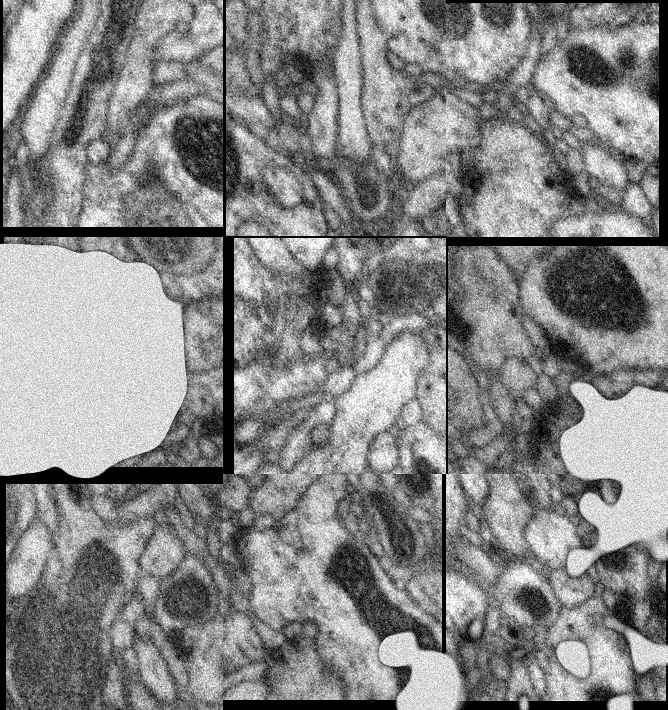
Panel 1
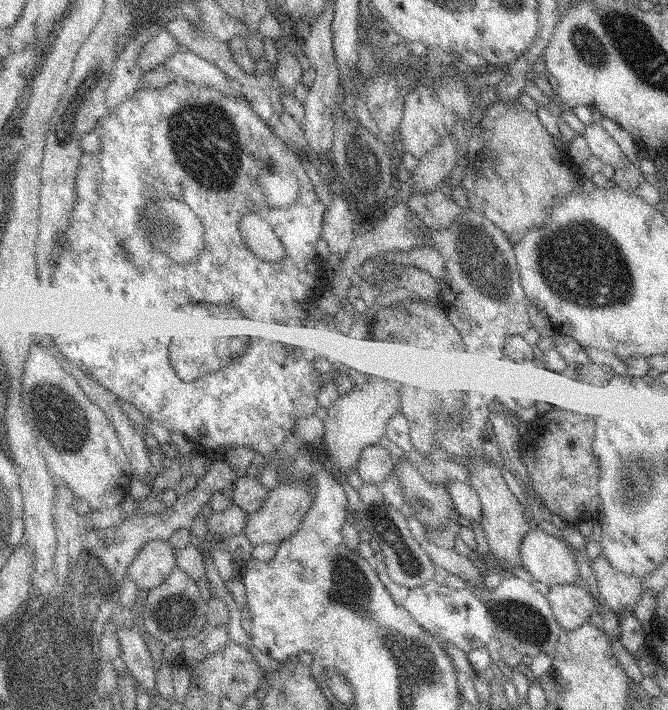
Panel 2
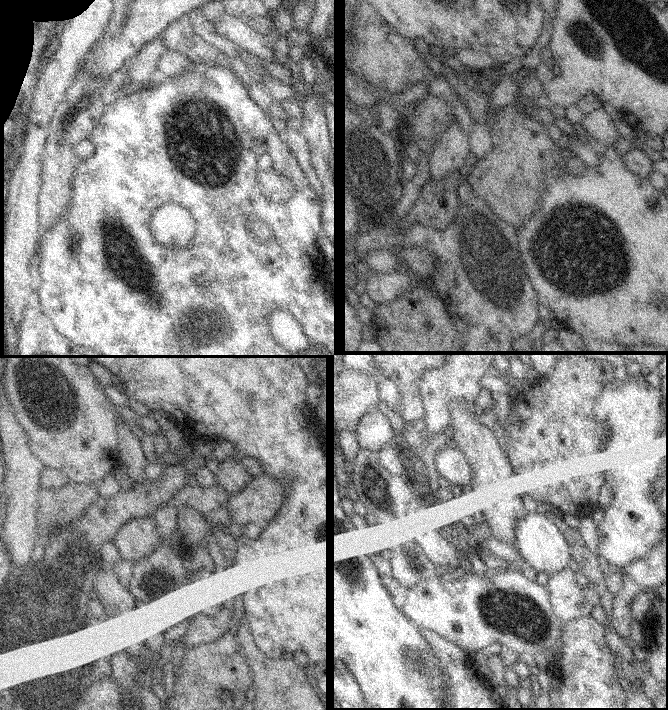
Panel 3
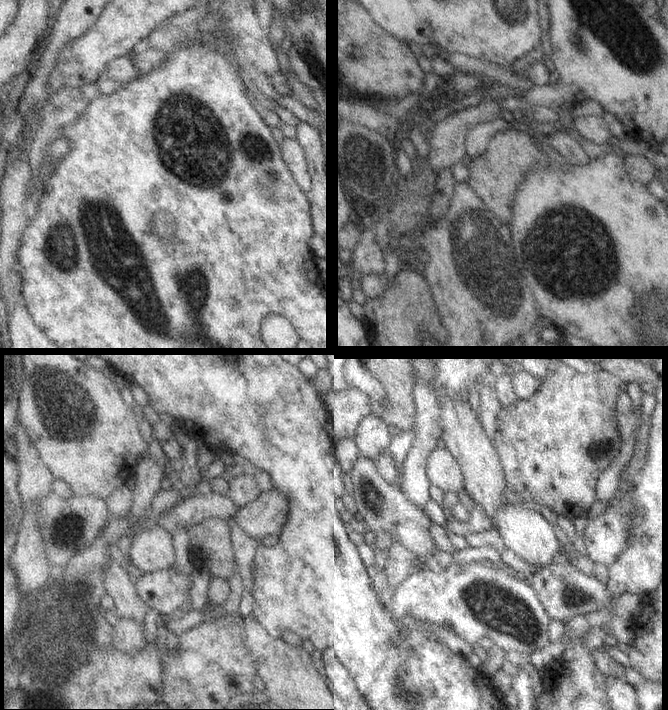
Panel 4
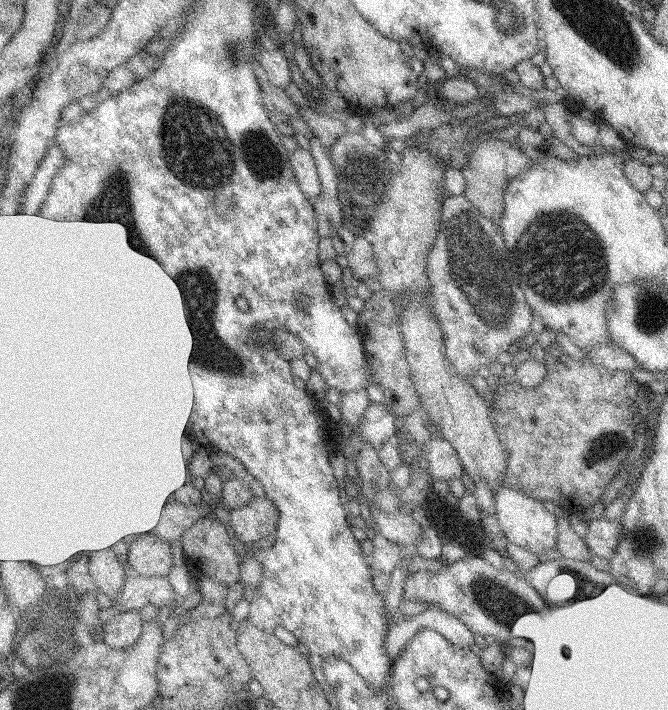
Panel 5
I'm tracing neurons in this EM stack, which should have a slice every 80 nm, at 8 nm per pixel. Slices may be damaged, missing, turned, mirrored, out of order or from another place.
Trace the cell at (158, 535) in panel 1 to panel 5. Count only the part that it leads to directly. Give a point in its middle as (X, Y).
(149, 556)

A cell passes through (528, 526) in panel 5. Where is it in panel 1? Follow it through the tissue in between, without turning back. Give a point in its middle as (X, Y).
(554, 539)

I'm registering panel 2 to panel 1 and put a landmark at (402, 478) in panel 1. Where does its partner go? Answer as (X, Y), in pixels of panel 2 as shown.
(405, 505)

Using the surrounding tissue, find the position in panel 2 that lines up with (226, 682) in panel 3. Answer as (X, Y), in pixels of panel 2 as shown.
(229, 691)

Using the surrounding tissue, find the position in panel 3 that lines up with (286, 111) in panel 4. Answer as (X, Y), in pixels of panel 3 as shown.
(293, 105)

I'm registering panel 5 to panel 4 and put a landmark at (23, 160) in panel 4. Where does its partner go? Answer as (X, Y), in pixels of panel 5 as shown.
(31, 167)

